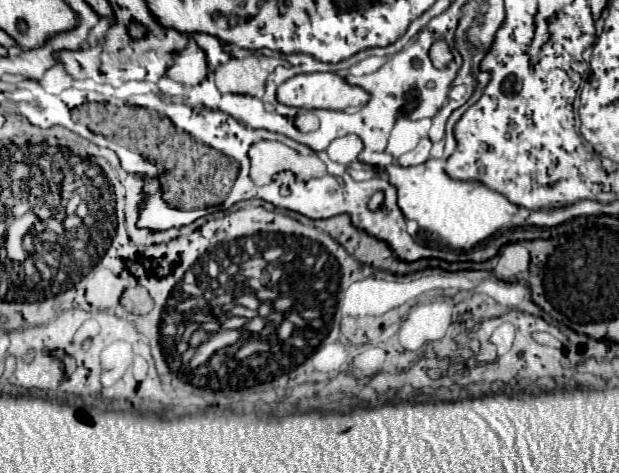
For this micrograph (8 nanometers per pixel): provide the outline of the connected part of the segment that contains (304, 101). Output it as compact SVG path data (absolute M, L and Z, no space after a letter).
M299 74L289 78L285 84L279 86L277 98L281 104L295 106L295 108L307 108L307 110L349 110L349 108L361 108L369 100L369 94L361 86L349 86L341 74Z

